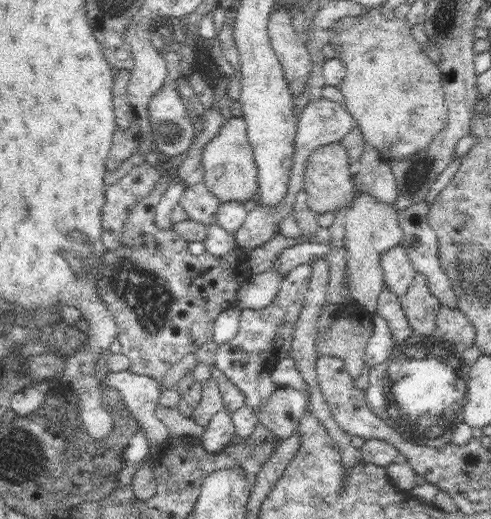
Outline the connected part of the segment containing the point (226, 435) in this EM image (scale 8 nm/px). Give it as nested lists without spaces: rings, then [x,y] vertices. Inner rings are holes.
[[[223,407],[211,417],[209,425],[203,429],[203,435],[197,441],[209,455],[215,455],[215,453],[223,453],[223,449],[233,441],[233,435],[235,435],[235,427],[231,423],[231,411]]]

